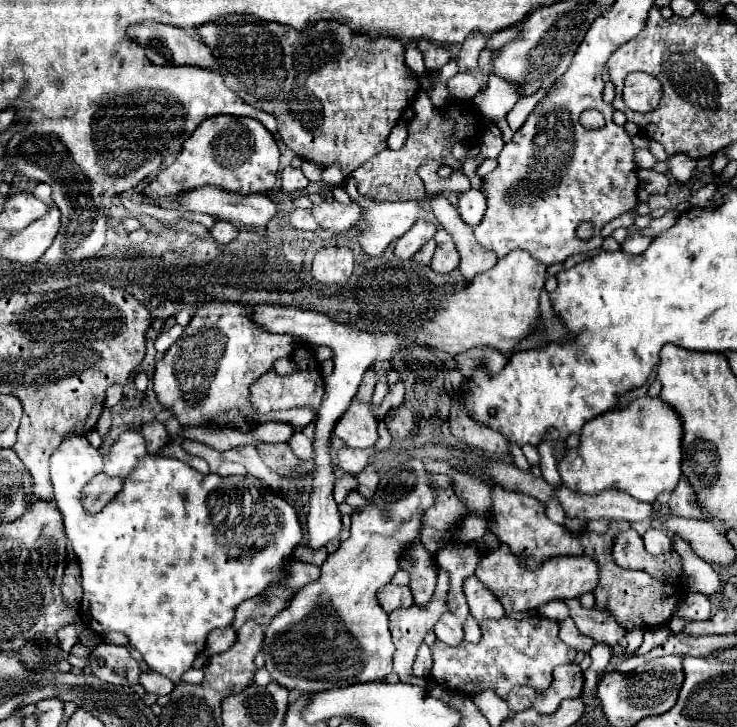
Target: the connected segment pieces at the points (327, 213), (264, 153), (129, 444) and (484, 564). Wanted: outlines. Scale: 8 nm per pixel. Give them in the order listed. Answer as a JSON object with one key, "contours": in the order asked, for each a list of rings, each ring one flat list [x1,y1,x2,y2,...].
{"contours":[[[323,201,313,207,313,217,323,229,333,229,333,231,343,231,351,229,355,221,363,215,363,207,357,201,351,203,339,203,339,201]],[[217,115,205,119,197,131,183,143,183,151,177,153,171,167,159,171,155,179,141,191,143,197,155,203,165,197,177,197,203,185,215,185,223,191,237,195,253,195,275,189,279,169,279,149,273,135,255,119,233,119,231,115]],[[125,431,111,447,111,451,103,457,105,459,103,473,125,479,133,471,133,467,137,467,139,459,143,459,145,455,147,455,147,441,143,439,141,431]],[[503,543,497,549,491,549,487,551,487,555,483,555,475,575,503,603,507,615,525,609,539,609,541,605,555,599,563,599,563,601,575,599,583,593,591,593,599,581,597,565,593,563,591,557,553,557,531,573,519,567,517,557]]]}

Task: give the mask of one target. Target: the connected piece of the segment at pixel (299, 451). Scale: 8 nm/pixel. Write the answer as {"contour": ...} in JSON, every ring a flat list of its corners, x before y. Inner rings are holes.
{"contour":[[293,433,291,439,287,441,287,445,291,447,291,451,299,457,299,459,313,459,313,439,305,437,303,433]]}

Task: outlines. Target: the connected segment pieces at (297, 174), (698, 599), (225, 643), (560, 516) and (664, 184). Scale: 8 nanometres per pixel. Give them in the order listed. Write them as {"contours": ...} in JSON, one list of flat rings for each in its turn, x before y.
{"contours":[[[285,167,285,169,281,171,281,183,283,183,281,189,283,189,285,193,303,191,303,189,309,185,307,177,303,175,303,171,301,171,301,169,295,169,295,167]],[[685,593,675,615,691,621,707,621,711,617,711,601,701,593]],[[233,627,217,628,211,631,207,637,204,652,207,657,227,651,235,641,235,629]],[[549,501,545,507,547,507,547,517,549,517,551,521,555,521,555,523,559,523,559,525,565,525,567,517,565,517,565,513,563,513,563,509,561,509,561,505,559,505,557,501]],[[637,169,637,177,639,177,639,185,649,193,665,193,669,187,667,175,657,173,653,169]]]}

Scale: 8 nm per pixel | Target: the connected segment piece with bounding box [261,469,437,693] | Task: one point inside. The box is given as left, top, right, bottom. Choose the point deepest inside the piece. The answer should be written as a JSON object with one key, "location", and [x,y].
{"location":[334,633]}

